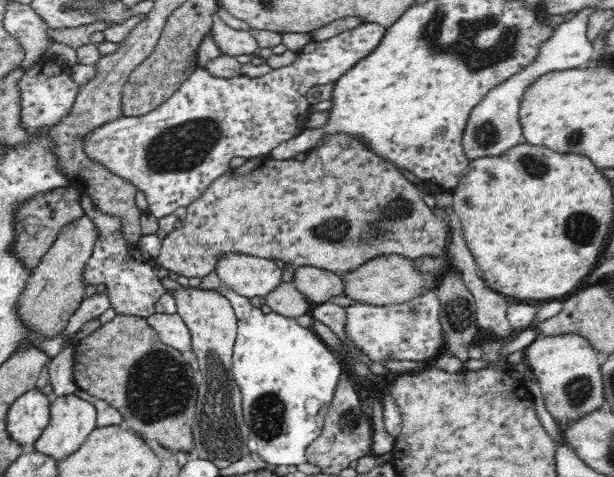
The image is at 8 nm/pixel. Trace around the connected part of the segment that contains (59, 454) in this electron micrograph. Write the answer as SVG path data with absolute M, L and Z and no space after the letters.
M79 392L69 393L66 396L52 396L50 404L51 418L48 427L43 431L42 436L36 440L34 447L43 452L46 456L52 456L57 461L61 461L72 452L77 451L82 443L87 439L94 428L97 428L98 410L93 402L87 400L87 396Z

